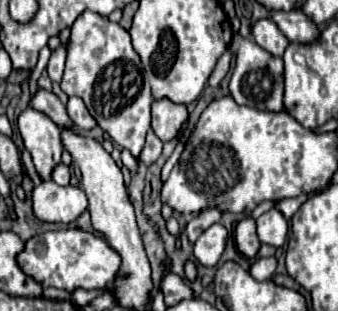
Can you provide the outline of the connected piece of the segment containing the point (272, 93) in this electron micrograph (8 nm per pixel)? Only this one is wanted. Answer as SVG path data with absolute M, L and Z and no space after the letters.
M234 36L230 50L236 52L236 68L230 78L230 94L242 106L252 106L266 112L284 112L284 76L282 76L282 58L270 56L266 50L254 44L250 38Z

